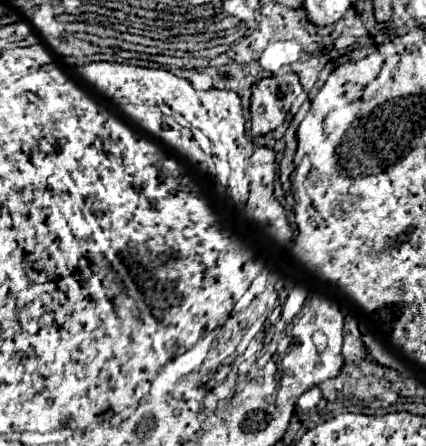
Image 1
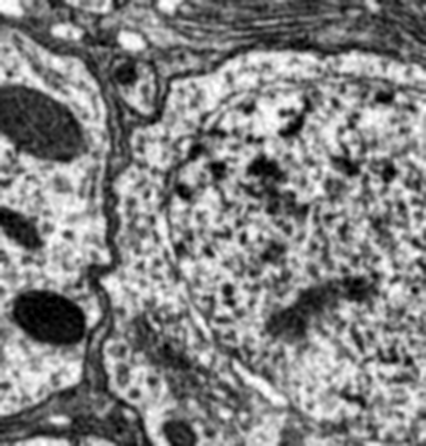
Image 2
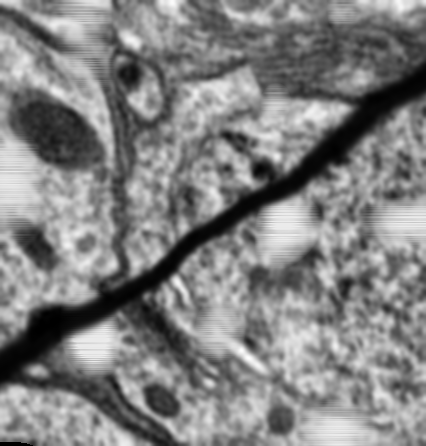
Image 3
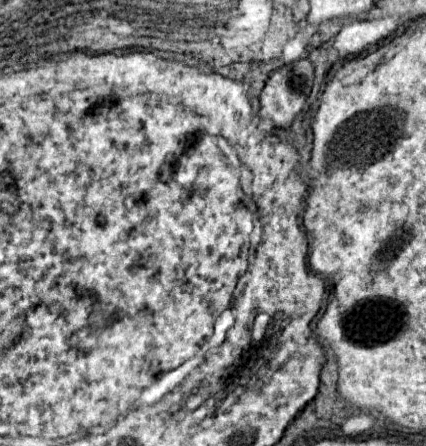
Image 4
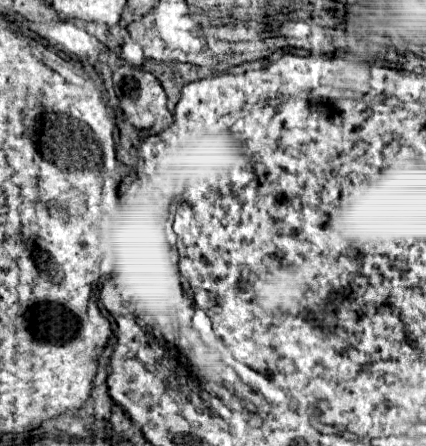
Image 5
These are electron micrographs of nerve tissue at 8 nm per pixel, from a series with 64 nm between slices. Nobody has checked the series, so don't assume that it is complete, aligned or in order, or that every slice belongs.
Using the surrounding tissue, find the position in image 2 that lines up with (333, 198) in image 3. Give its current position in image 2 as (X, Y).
(342, 207)

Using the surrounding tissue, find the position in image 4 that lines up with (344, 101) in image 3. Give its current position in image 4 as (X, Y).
(109, 53)

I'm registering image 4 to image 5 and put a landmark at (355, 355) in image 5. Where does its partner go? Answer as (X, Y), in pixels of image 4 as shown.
(70, 355)

